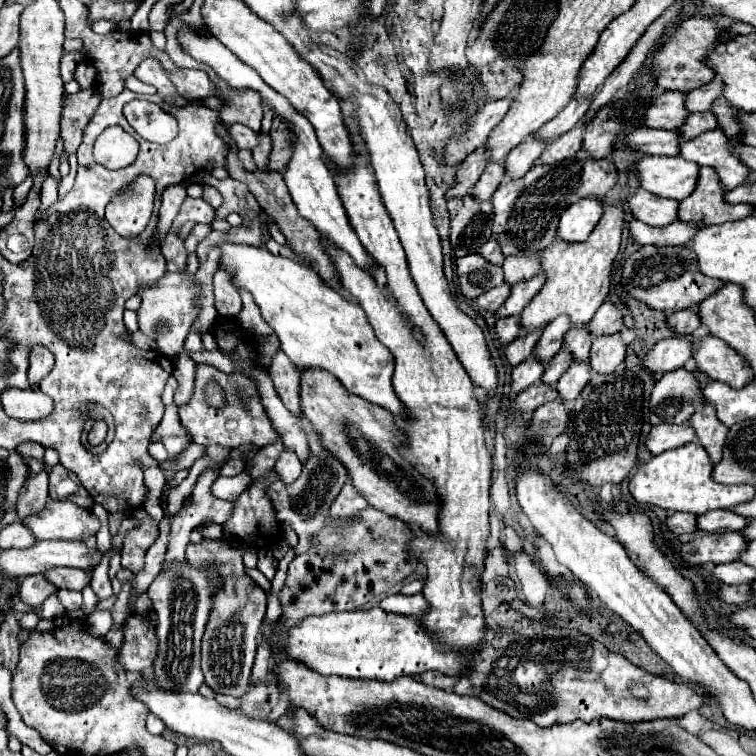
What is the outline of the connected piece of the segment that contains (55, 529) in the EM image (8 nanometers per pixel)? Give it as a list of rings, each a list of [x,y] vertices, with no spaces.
[[[49,501],[43,511],[23,517],[21,523],[35,539],[85,539],[99,531],[99,519],[71,501]]]

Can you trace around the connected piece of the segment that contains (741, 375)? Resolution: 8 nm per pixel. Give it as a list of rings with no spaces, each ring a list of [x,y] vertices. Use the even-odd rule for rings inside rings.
[[[707,335],[695,343],[693,357],[697,369],[705,371],[711,379],[723,381],[735,389],[745,387],[755,377],[753,367],[737,351],[733,351],[733,347],[721,339],[715,339],[713,335]]]

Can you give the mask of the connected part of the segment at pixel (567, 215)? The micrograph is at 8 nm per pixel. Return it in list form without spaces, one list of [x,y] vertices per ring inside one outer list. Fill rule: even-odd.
[[[581,197],[561,215],[559,221],[559,239],[575,243],[585,241],[595,229],[597,221],[603,215],[603,199],[601,197]]]

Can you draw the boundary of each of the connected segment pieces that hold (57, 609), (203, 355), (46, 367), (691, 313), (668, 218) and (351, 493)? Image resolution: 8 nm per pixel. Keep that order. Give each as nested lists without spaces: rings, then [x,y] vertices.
[[[53,593],[53,595],[49,595],[47,599],[45,599],[45,603],[43,603],[43,607],[41,607],[41,617],[45,617],[45,619],[49,619],[49,617],[61,617],[65,613],[65,609],[63,609],[63,605],[59,603],[59,597]]]
[[[221,349],[193,353],[193,359],[195,359],[195,363],[209,363],[209,365],[217,367],[217,369],[223,371],[223,373],[233,373],[233,371],[237,369],[237,367],[233,367],[233,365],[237,365],[237,363],[233,361],[233,357],[231,357],[229,353],[225,353],[225,351],[221,351]]]
[[[41,351],[41,355],[37,355],[37,359],[29,359],[29,381],[39,381],[41,377],[45,377],[51,371],[53,365],[53,353]]]
[[[685,309],[685,311],[675,311],[667,317],[669,327],[673,327],[679,335],[691,335],[699,325],[701,325],[701,315],[697,309]]]
[[[639,189],[631,195],[631,211],[633,217],[653,225],[653,227],[665,227],[677,221],[679,201],[675,199],[663,199],[659,195],[653,195],[645,189]]]
[[[347,481],[331,505],[331,515],[339,517],[339,519],[353,519],[355,513],[365,509],[365,507],[369,507],[365,497]]]

